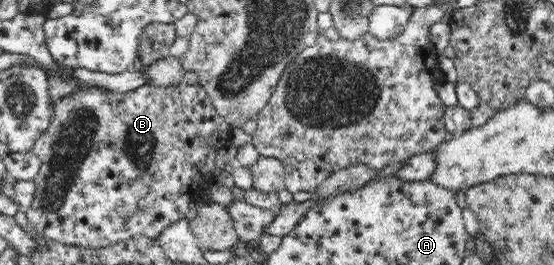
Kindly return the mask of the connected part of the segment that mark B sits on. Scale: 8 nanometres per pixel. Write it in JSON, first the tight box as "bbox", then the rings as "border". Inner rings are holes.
{"bbox":[25,82,231,249],"border":[[[184,82],[170,87],[142,85],[132,91],[122,93],[111,92],[104,88],[84,87],[72,95],[58,99],[53,105],[53,112],[54,117],[51,124],[34,142],[32,148],[32,151],[40,158],[42,165],[38,175],[33,179],[35,196],[30,207],[25,210],[26,218],[28,218],[30,226],[46,233],[48,238],[55,238],[56,241],[62,241],[66,245],[80,245],[94,249],[130,239],[134,233],[141,233],[146,237],[158,237],[174,221],[187,219],[187,214],[190,213],[188,209],[190,201],[192,201],[192,197],[196,197],[194,191],[200,191],[203,185],[212,179],[216,153],[219,149],[224,148],[222,138],[231,137],[231,125],[216,111],[204,88],[201,85],[188,85]]]}

